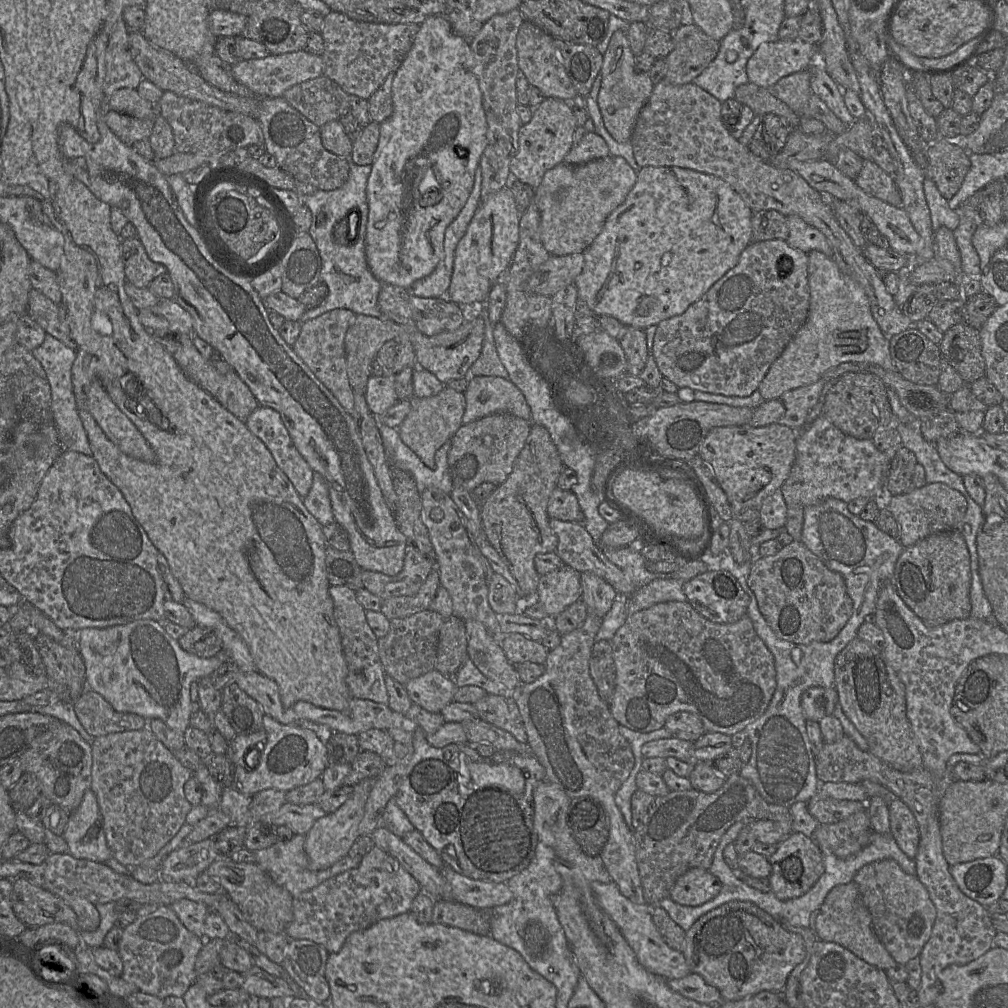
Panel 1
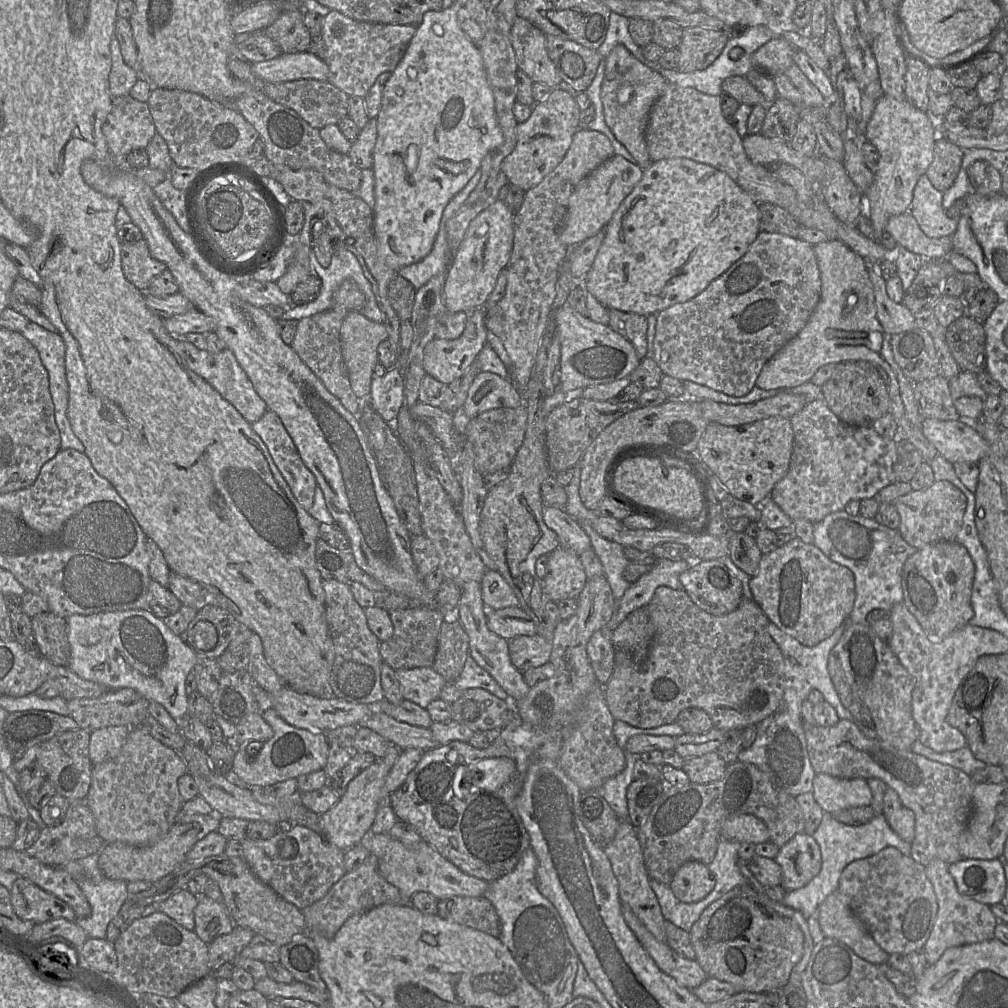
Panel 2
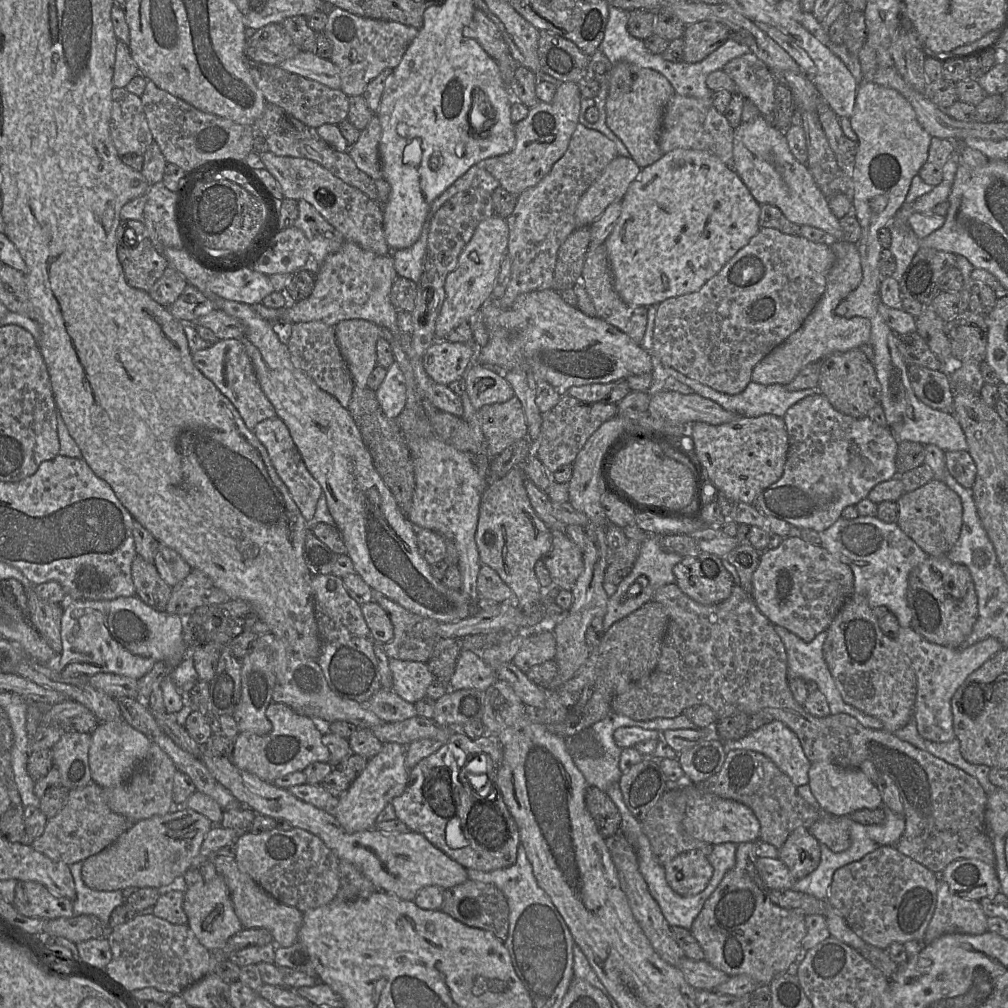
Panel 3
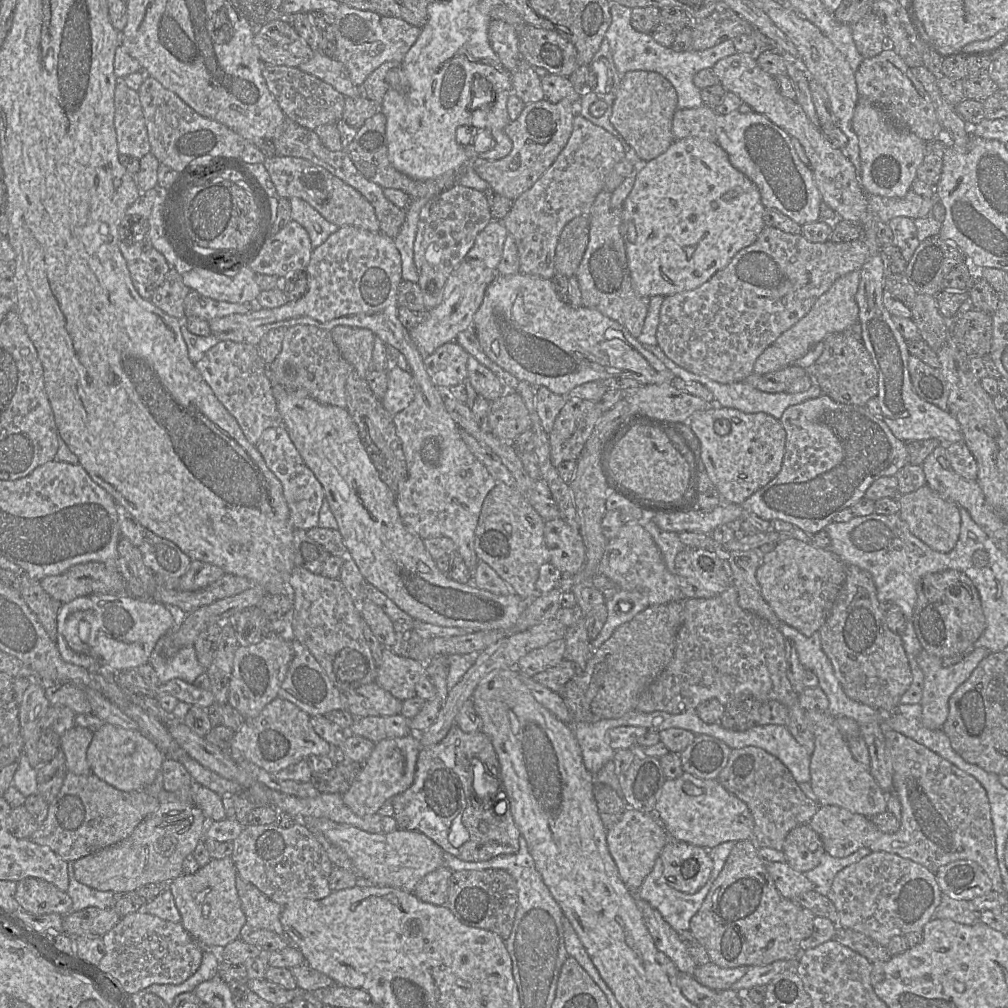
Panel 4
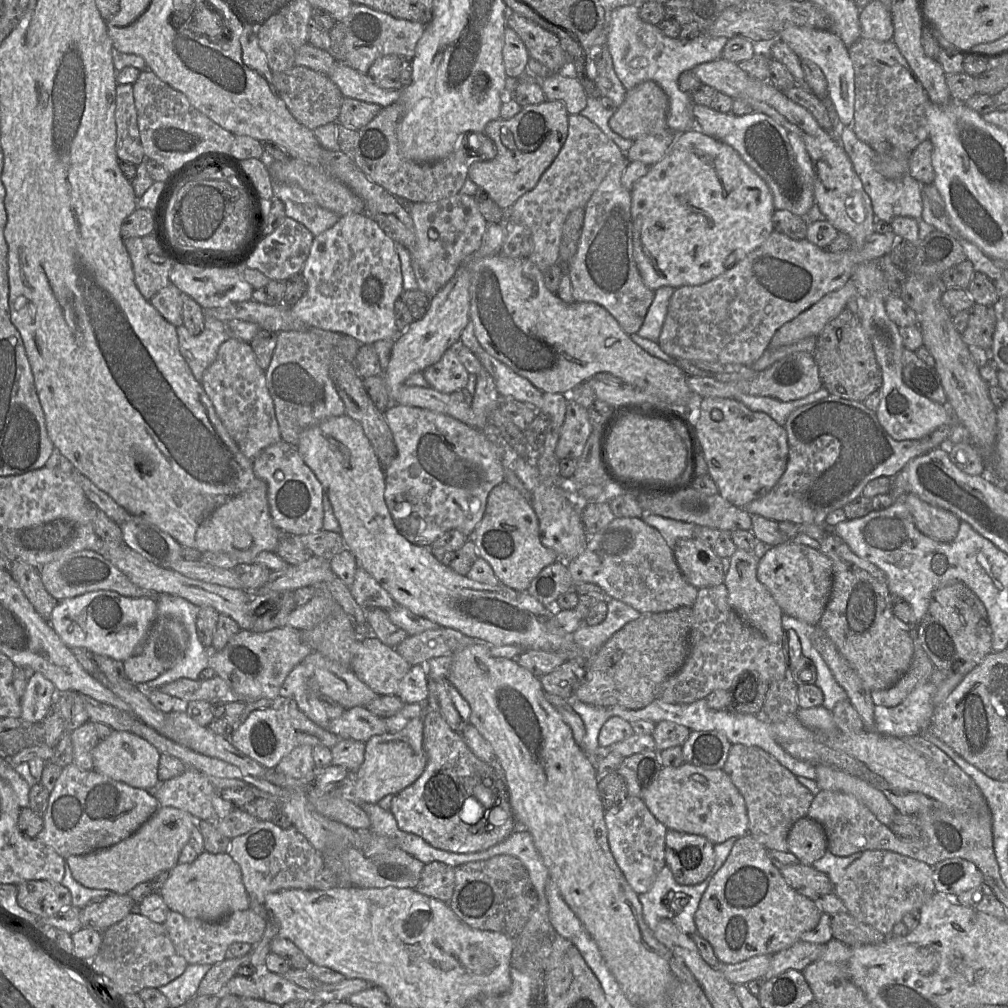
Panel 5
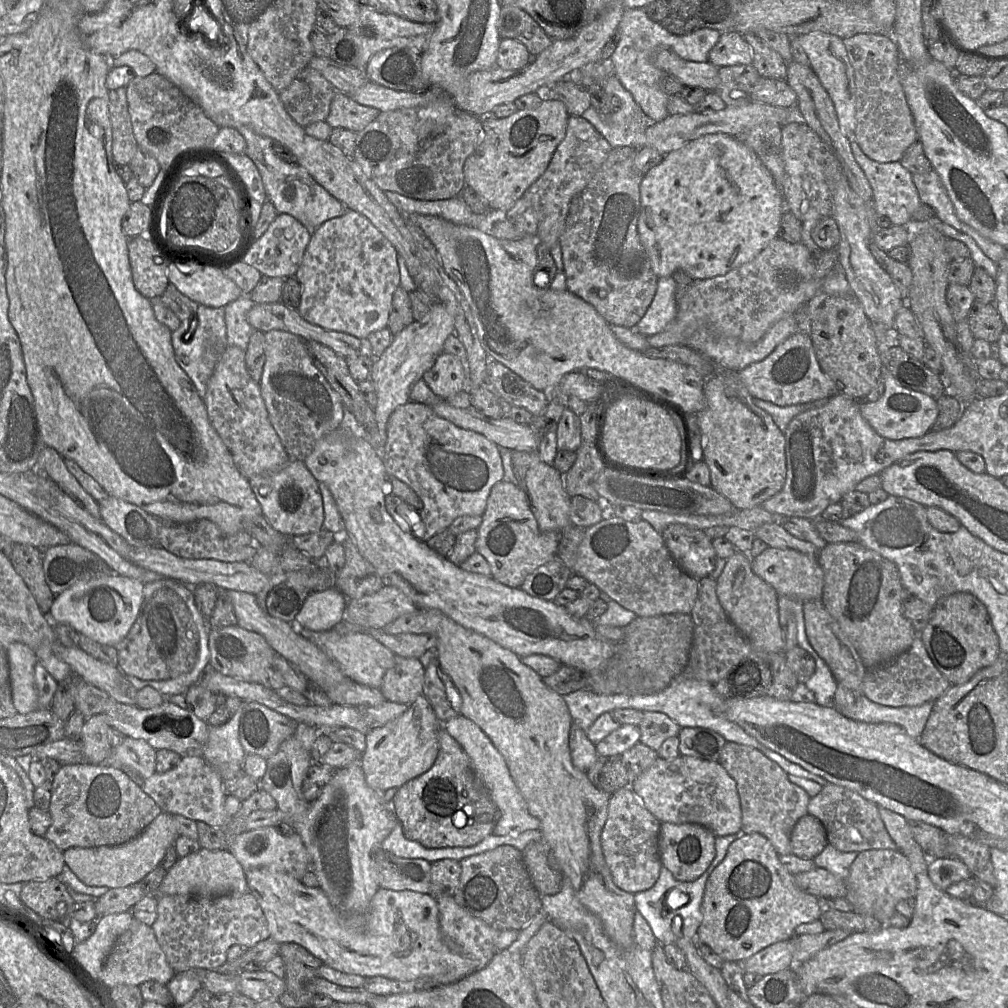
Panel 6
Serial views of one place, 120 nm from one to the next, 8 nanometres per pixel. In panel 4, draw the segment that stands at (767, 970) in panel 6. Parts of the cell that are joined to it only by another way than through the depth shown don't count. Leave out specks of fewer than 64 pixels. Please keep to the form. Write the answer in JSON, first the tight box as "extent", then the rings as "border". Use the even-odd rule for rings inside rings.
{"extent":[693,962,748,991],"border":[[[711,962],[698,965],[693,977],[702,985],[714,991],[721,991],[731,988],[736,981],[745,975],[748,969],[747,966],[723,968]]]}

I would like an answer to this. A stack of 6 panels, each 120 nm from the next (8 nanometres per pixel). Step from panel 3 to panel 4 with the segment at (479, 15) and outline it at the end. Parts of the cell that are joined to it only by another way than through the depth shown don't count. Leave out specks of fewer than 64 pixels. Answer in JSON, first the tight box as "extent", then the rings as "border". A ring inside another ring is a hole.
{"extent":[488,20,521,73],"border":[[[491,20],[488,37],[492,49],[506,70],[512,73],[521,62],[517,30],[501,20]]]}

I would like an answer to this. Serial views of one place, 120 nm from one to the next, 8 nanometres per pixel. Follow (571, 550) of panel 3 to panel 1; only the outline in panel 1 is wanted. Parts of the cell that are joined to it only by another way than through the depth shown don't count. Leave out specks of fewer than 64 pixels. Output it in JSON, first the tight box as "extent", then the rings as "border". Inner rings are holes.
{"extent":[534,564,582,618],"border":[[[563,564],[560,568],[540,576],[534,597],[550,618],[582,598],[580,573]]]}

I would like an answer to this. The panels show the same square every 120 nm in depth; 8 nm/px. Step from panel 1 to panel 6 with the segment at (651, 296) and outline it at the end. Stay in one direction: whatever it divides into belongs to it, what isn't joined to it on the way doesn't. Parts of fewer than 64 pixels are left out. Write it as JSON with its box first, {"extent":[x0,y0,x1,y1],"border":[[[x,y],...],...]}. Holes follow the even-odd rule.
{"extent":[638,134,785,280],"border":[[[708,134],[666,154],[640,184],[638,233],[657,277],[681,270],[694,280],[725,275],[752,261],[778,236],[785,201],[773,176],[740,137]]]}

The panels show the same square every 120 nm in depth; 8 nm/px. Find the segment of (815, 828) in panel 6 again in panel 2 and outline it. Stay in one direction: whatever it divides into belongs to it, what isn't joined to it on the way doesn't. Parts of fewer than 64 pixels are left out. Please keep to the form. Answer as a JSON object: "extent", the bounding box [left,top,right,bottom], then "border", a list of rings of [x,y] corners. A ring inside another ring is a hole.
{"extent":[774,832,821,891],"border":[[[805,832],[795,834],[779,848],[774,858],[782,869],[781,886],[786,891],[808,884],[821,870],[819,845]]]}

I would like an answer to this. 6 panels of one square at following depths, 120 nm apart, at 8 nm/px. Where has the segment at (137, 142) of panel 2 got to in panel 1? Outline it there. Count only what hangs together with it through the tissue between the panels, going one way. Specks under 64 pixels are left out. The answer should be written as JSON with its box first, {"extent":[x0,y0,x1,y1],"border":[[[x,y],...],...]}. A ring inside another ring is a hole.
{"extent":[102,109,155,146],"border":[[[104,109],[102,118],[109,129],[127,146],[149,139],[155,120],[138,119],[127,114]]]}

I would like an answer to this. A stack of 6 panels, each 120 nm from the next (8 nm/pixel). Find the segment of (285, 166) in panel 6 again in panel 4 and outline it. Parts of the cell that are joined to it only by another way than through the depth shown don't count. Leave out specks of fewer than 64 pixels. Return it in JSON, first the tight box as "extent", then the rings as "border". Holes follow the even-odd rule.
{"extent":[289,198,338,248],"border":[[[301,198],[289,199],[291,218],[306,229],[314,248],[323,244],[327,238],[338,230],[338,226],[326,220],[315,208]]]}

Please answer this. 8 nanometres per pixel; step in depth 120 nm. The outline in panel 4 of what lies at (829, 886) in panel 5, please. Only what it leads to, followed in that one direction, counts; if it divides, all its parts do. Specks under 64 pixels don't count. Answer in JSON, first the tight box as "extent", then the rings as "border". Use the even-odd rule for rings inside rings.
{"extent":[766,861,814,898],"border":[[[786,861],[766,863],[766,868],[777,890],[785,898],[795,898],[808,891],[814,890],[813,883],[806,875],[794,870]]]}

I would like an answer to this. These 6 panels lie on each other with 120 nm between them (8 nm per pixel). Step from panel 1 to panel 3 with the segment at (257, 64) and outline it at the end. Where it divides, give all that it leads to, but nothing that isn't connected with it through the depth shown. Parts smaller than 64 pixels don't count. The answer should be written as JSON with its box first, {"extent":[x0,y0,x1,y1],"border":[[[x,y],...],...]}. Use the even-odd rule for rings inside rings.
{"extent":[279,51,341,89],"border":[[[300,51],[279,66],[288,72],[315,80],[332,89],[341,87],[341,79],[336,66],[330,59],[322,58],[315,52]]]}

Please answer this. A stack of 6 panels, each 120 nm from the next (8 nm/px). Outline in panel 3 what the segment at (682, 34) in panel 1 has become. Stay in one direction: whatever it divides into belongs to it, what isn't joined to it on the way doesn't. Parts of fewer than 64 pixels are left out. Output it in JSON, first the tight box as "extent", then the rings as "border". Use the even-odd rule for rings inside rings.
{"extent":[682,21,731,63],"border":[[[700,21],[687,25],[683,34],[684,52],[682,61],[698,63],[722,46],[731,30],[724,24]]]}

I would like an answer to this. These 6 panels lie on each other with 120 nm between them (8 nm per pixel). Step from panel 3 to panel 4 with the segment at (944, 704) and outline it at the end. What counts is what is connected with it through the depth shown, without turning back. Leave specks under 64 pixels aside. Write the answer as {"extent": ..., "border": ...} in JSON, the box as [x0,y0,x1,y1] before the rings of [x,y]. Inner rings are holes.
{"extent":[917,647,990,730],"border":[[[983,647],[972,648],[961,661],[945,667],[942,658],[922,650],[917,662],[924,675],[924,686],[920,705],[922,707],[922,723],[925,727],[936,730],[942,729],[949,715],[949,699],[956,689],[964,683],[972,674],[978,664],[990,654],[990,651]]]}

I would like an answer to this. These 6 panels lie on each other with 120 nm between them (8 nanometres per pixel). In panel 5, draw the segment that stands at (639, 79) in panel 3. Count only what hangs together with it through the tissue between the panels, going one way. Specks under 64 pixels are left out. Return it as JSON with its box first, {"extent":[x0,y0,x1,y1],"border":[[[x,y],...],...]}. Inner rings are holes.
{"extent":[609,81,672,138],"border":[[[645,81],[626,91],[625,99],[609,119],[610,128],[623,138],[662,136],[672,132],[667,125],[669,100],[662,88]]]}

